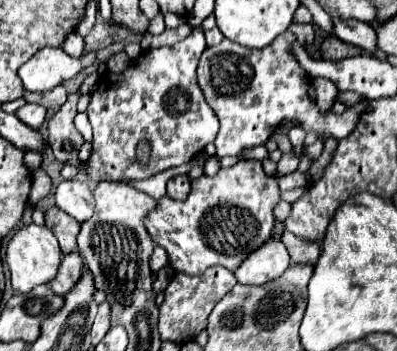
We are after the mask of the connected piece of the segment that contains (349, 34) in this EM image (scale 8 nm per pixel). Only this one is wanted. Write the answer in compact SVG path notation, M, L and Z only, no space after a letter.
M335 19L333 25L335 25L335 35L341 41L347 41L351 45L357 45L359 49L363 49L369 55L375 55L377 53L379 47L377 47L375 29L369 27L367 23L361 23L361 21L355 21L355 19L349 19L349 21Z

